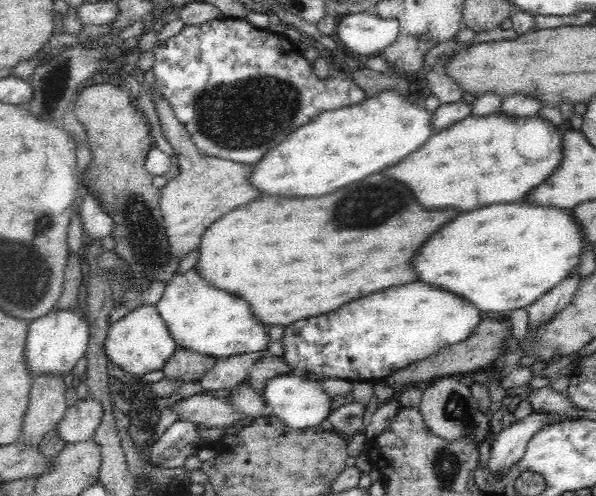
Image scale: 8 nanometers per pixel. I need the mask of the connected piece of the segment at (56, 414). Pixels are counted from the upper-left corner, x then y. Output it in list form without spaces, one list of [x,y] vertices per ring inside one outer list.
[[[36,376],[28,394],[23,434],[16,442],[35,446],[42,442],[44,435],[57,426],[66,412],[65,392],[62,378]]]

